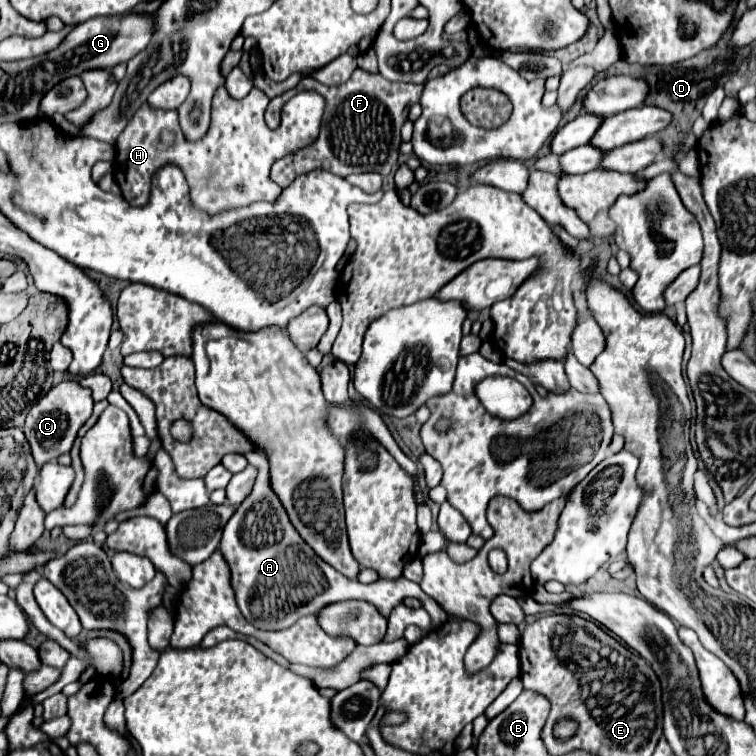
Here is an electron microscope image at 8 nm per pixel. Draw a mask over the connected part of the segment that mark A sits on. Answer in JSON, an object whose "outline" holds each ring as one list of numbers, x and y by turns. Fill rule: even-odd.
{"outline":[[247,453,245,457,259,469,259,475,251,495,237,507,225,525,219,549,231,567,231,585,235,589,237,605,251,625,257,629,287,629,303,615,311,615,327,605,351,599,375,605,377,611,388,618,395,605,399,605,407,595,415,593,415,587,419,585,411,585,411,581,405,577,399,581,373,581,363,585,347,579,317,557,293,529,285,507,271,489,267,455]]}

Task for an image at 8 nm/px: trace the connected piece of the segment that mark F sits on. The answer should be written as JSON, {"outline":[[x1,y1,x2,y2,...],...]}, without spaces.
{"outline":[[355,69,351,79,337,87,327,87,315,79,301,79,295,89,289,89,269,102,273,103,273,113,279,113,279,124,281,109,287,99,303,89,313,89,317,93,323,93,323,97,327,97,327,109,325,109,321,133,315,145,291,157,283,157,275,161,275,165,271,167,271,179,277,181,277,185,287,187,299,175,311,173,315,169,329,171,339,177,347,177,351,173,365,173,365,171,373,171,379,175,391,173,391,167,397,163,397,151,401,145,401,135,399,135,401,125,407,121,411,105,419,103,423,85,393,83,379,73,369,73,365,69]]}

